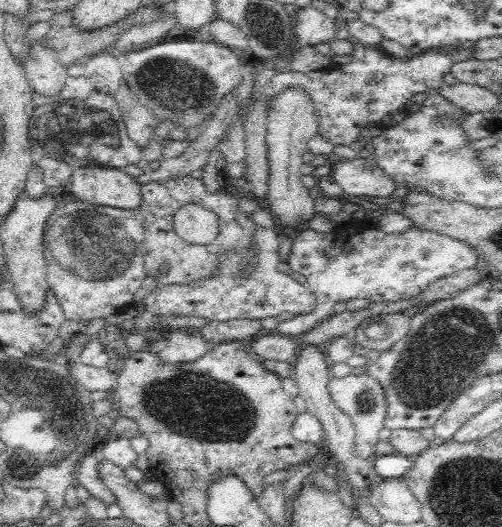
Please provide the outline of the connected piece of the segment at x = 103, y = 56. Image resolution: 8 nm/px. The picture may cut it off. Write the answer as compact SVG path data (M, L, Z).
M98 51L84 64L84 75L94 90L108 95L112 95L124 80L119 61L105 51Z

